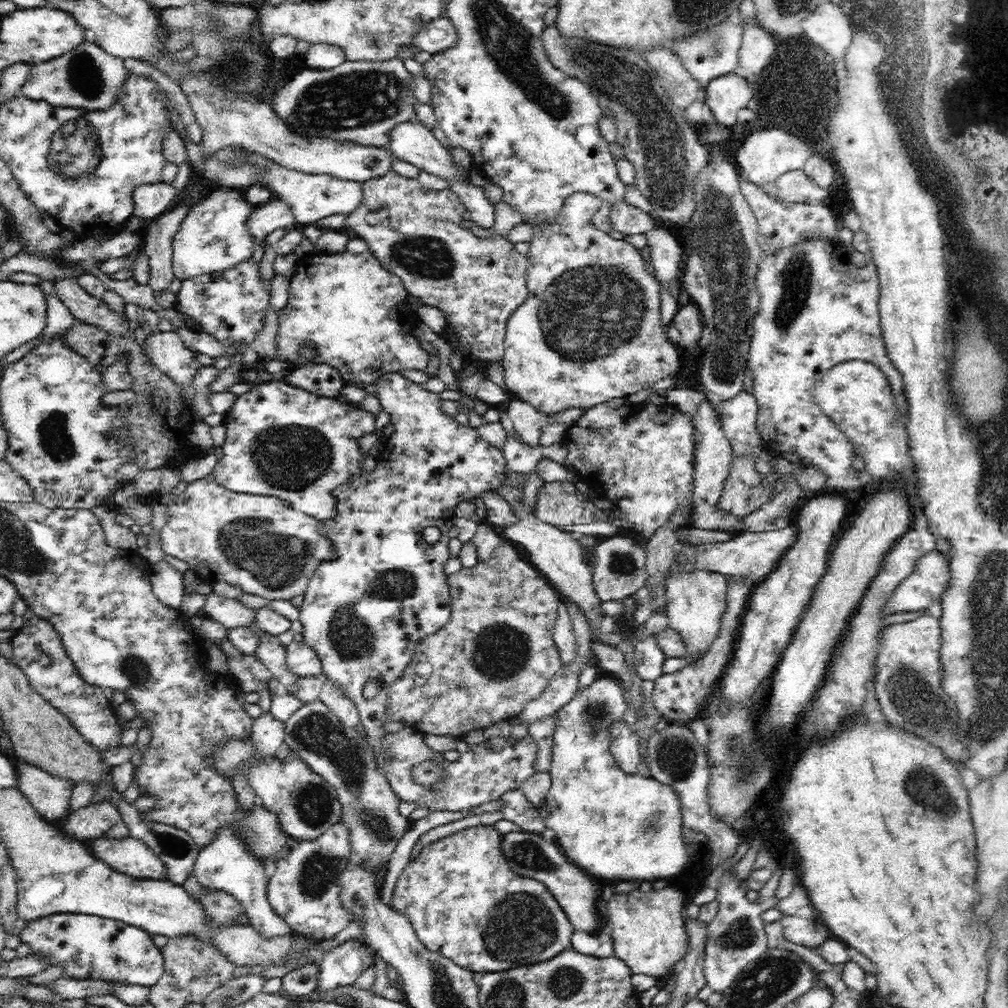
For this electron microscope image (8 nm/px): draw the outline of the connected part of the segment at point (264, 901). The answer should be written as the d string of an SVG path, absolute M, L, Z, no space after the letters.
M222 831L221 835L217 836L216 842L206 847L204 851L200 851L193 868L193 875L206 889L224 891L232 895L241 904L244 914L254 928L266 936L276 936L292 930L275 908L272 908L267 897L267 888L270 879L275 875L275 869L274 863L266 863L262 867L256 859L246 854L242 843L238 843L234 835L230 835L230 831Z

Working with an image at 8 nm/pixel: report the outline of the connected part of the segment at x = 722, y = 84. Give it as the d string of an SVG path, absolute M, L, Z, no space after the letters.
M735 73L714 80L706 96L714 122L720 122L724 126L734 126L738 122L738 112L746 108L746 104L752 100L752 94L754 92L748 80Z

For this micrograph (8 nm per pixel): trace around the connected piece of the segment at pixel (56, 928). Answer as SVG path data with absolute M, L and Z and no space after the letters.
M62 912L46 914L34 920L26 921L25 927L18 934L22 943L30 947L31 954L51 966L62 966L63 977L67 980L96 980L110 983L140 984L152 987L161 978L165 970L165 956L162 949L154 944L149 932L141 927L122 921L87 915L86 913Z

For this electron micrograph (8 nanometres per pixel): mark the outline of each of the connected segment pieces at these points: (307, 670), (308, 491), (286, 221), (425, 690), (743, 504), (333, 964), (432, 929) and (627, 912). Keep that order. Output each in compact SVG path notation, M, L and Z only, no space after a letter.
M292 641L287 646L287 659L287 666L303 678L325 674L325 667L317 649L305 641Z
M272 380L255 384L238 398L231 413L224 414L227 428L224 456L217 460L211 475L218 485L227 490L248 495L278 496L290 504L296 512L314 517L318 522L334 517L337 501L333 491L352 476L361 474L360 447L357 440L376 429L378 415L362 409L360 404L338 401L337 397L318 396L298 388L286 380Z
M275 197L266 204L255 206L252 214L246 219L246 229L255 241L264 239L277 228L291 229L295 227L294 217L286 203Z
M503 539L494 546L486 561L480 560L473 568L460 568L457 572L448 575L447 581L451 592L450 618L441 630L420 641L414 650L410 664L405 668L402 678L390 684L385 709L388 721L400 722L404 727L414 727L424 734L451 735L455 738L463 738L471 730L485 729L496 724L496 722L508 721L520 715L521 712L525 711L529 702L536 700L545 691L551 676L554 676L554 673L563 665L561 654L554 640L554 630L556 630L559 617L557 609L559 591L551 583L549 577L545 575L545 572L534 564L528 564L522 558L516 544L507 539Z
M733 453L720 507L738 517L750 516L778 495L775 483L771 475L756 470L756 454Z
M353 939L334 947L318 966L316 988L330 994L338 988L354 985L360 975L375 965L376 957L360 939Z
M478 825L424 845L420 854L405 866L389 904L411 920L417 937L432 952L447 956L475 974L517 971L549 963L562 951L572 948L575 928L567 914L541 880L520 876L509 863L503 849L504 835L494 825Z
M666 888L660 892L630 892L616 894L608 906L608 916L614 926L613 943L615 957L620 958L634 974L654 976L662 981L673 976L673 968L685 959L689 951L689 934L682 910L686 907L684 895L678 890Z

